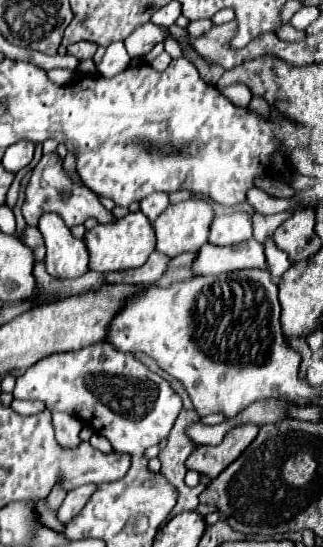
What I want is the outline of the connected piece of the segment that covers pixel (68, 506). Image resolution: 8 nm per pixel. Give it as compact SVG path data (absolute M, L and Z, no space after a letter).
M81 485L79 489L71 489L59 507L59 519L67 525L85 507L85 503L91 499L95 489L97 485Z

